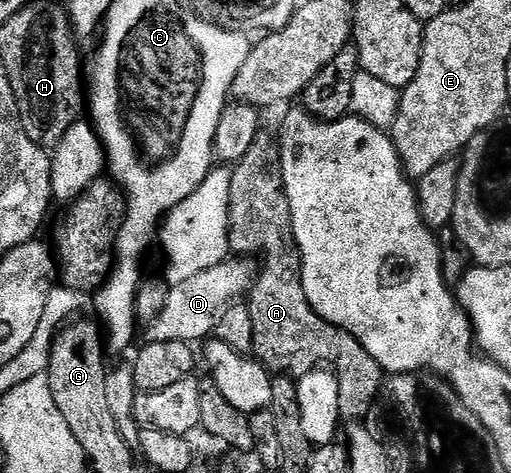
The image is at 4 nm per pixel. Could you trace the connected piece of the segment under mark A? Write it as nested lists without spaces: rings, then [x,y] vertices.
[[[268,130],[258,132],[255,142],[251,142],[251,150],[247,150],[245,157],[237,161],[231,175],[229,247],[238,257],[253,258],[257,256],[256,252],[265,252],[265,273],[260,273],[247,296],[251,326],[255,326],[252,355],[274,373],[288,374],[293,378],[303,377],[309,372],[318,371],[322,366],[328,366],[337,373],[342,417],[364,417],[369,412],[367,410],[372,406],[373,399],[379,394],[382,395],[387,376],[382,372],[379,362],[375,362],[375,358],[371,358],[371,354],[363,350],[363,346],[353,335],[327,322],[313,309],[311,302],[307,302],[307,294],[301,285],[301,254],[295,242],[291,206],[281,173],[280,139],[274,133],[272,136]]]

